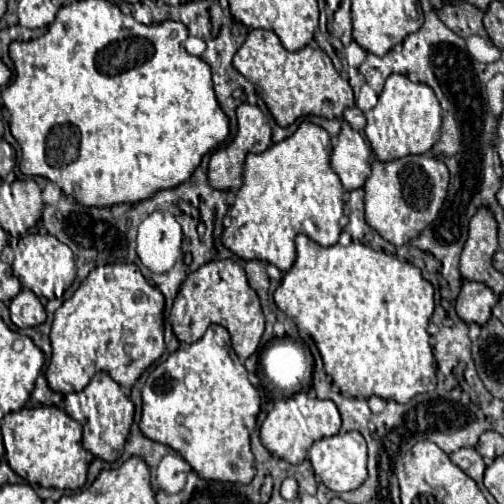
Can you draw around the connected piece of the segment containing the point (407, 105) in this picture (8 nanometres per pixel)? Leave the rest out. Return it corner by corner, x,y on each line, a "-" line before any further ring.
391,74
385,82
379,102
367,114
365,136
381,162
397,160
409,154
425,154
439,140
443,110
435,92
427,84
405,84
403,74

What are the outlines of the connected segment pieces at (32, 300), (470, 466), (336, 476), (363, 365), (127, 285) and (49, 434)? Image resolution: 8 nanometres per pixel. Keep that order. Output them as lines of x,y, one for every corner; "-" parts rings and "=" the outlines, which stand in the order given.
23,288
9,304
11,310
11,320
17,328
29,328
29,326
39,326
47,320
47,312
41,304
41,300
=
461,448
457,452
451,454
451,460
467,474
471,476
475,482
483,480
483,472
485,472
485,462
479,456
479,452
475,448
=
359,432
335,434
331,438
321,438
309,448
309,460
313,464
315,476
333,492
349,492
363,484
367,478
367,446
=
299,234
295,238
295,246
295,264
283,276
273,298
279,310
295,320
300,337
311,336
315,340
325,372
341,394
349,398
379,396
383,400
405,404
421,392
433,392
437,388
437,366
429,344
431,336
427,332
427,324
433,314
435,300
433,286
423,280
419,268
409,262
401,262
395,254
385,254
359,242
323,248
309,236
=
135,264
93,268
77,292
55,312
51,326
53,354
45,372
49,390
81,392
97,372
107,372
119,386
131,388
165,350
163,306
163,294
143,278
=
39,406
9,412
1,422
1,430
7,462
25,482
61,490
77,490
85,484
89,463
81,444
83,428
63,410
55,406

